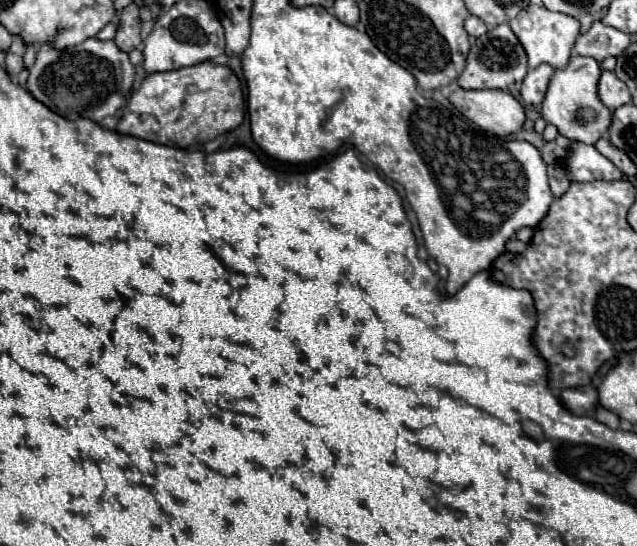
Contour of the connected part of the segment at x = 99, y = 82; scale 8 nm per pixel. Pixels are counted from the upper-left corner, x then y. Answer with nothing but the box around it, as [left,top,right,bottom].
[27,38,125,122]

